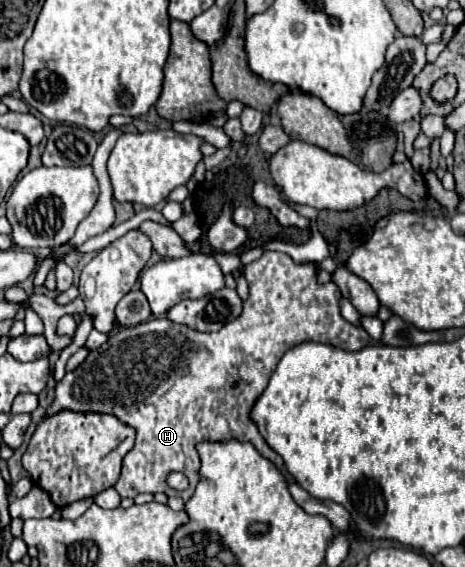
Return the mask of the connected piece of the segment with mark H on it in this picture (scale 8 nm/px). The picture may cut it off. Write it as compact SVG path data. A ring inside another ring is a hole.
M267 251L257 261L245 265L245 279L249 283L249 299L243 303L243 313L227 323L215 333L201 333L187 325L177 325L163 319L149 319L135 327L121 327L109 333L107 343L99 349L93 349L87 359L71 373L67 373L55 387L55 401L47 413L57 413L61 409L71 411L97 411L117 415L123 423L135 427L137 439L135 447L125 455L121 477L115 483L115 491L121 497L135 499L139 493L165 493L179 495L183 501L189 501L195 485L199 481L199 453L197 445L203 441L249 441L255 449L277 465L279 471L285 469L283 459L265 443L255 423L249 419L249 411L255 399L265 391L271 373L275 371L279 359L303 341L315 343L333 343L345 351L359 351L371 343L371 337L365 329L351 325L341 317L339 303L341 291L333 281L317 281L319 265L317 263L295 263L289 255ZM169 471L181 471L189 479L189 489L175 491L165 483Z

